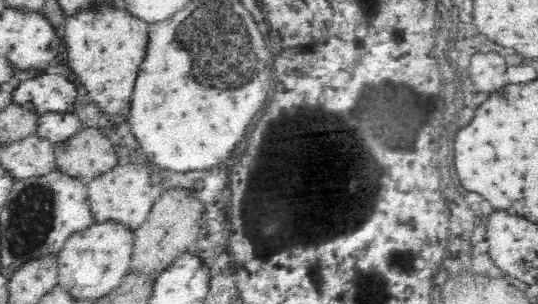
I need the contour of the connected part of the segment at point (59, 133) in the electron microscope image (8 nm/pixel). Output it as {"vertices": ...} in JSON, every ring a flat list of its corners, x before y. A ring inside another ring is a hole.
{"vertices":[[70,111,64,113,47,112,46,115,37,115,36,122,35,135,53,144,68,140,84,124,78,116,70,114]]}

